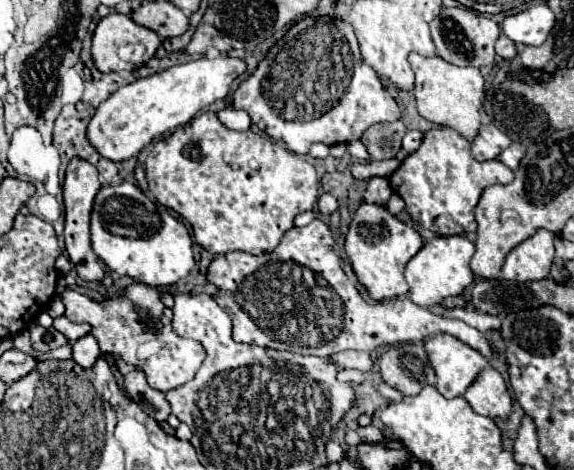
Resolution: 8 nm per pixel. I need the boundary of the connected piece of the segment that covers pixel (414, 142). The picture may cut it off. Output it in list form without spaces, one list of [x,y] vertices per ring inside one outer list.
[[[409,130],[402,139],[402,147],[411,154],[419,148],[421,140],[423,140],[423,134],[419,130]]]

